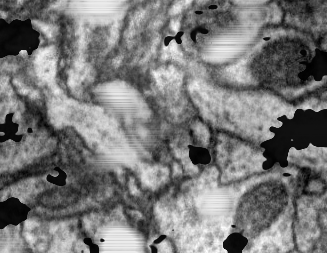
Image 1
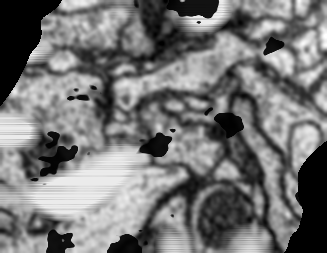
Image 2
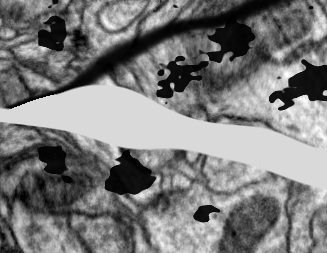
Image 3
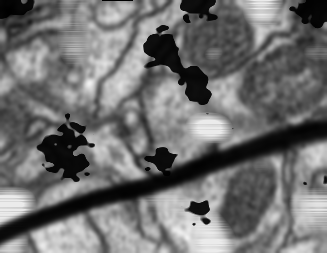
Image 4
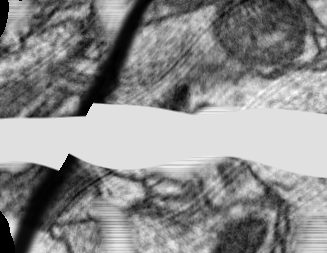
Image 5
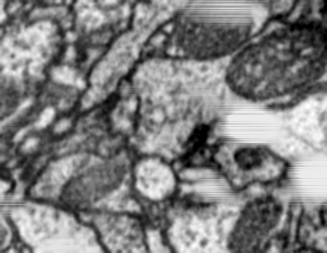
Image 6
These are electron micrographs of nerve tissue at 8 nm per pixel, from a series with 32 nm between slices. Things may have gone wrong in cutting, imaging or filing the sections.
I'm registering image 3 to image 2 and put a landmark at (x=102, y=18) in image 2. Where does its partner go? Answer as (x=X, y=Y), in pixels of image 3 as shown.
(x=90, y=238)

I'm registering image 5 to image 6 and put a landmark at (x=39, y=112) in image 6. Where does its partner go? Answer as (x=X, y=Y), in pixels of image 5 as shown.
(x=65, y=99)

